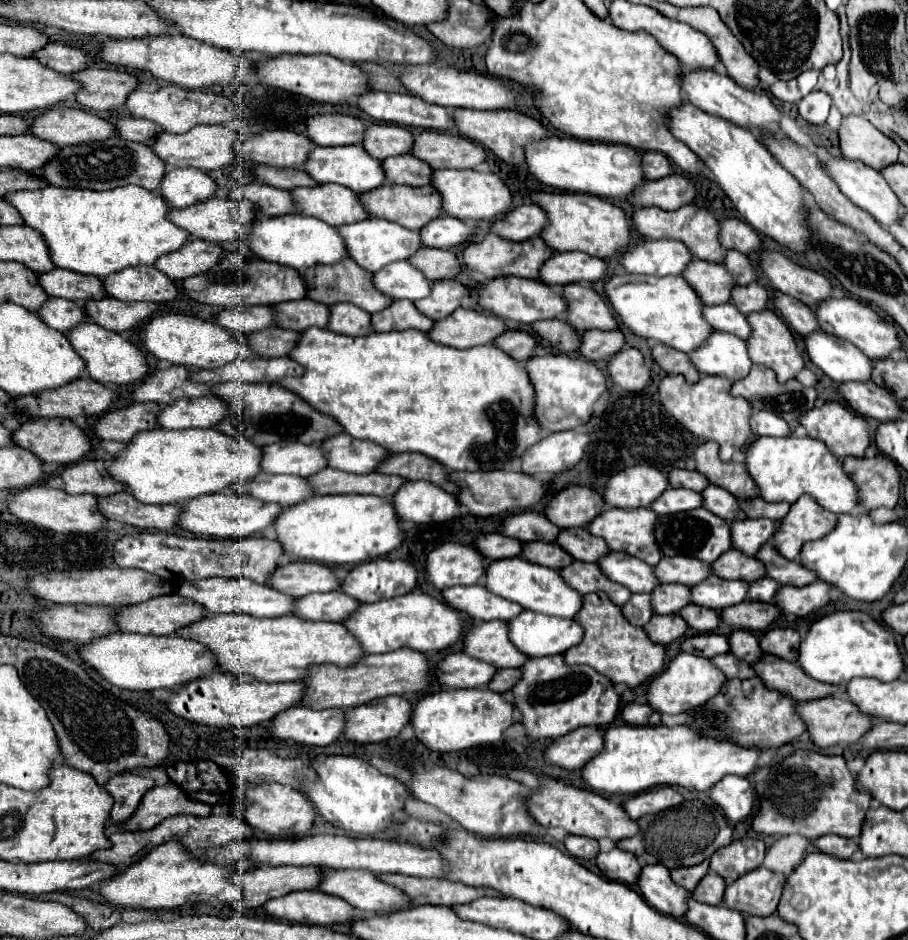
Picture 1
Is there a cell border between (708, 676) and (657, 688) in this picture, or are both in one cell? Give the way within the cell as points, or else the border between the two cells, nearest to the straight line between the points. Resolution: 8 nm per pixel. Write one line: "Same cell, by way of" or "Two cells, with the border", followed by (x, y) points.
Same cell, by way of (658, 684)

